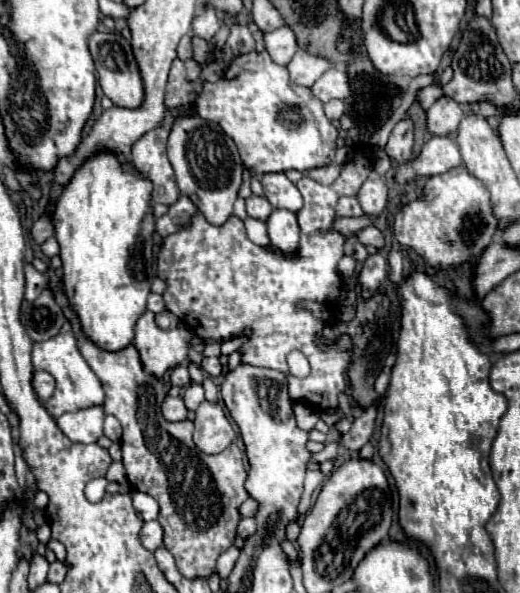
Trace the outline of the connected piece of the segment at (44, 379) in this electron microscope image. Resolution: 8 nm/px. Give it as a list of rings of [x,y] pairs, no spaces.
[[[35,371],[35,375],[33,375],[33,387],[35,387],[37,397],[45,403],[53,395],[53,389],[55,389],[53,375],[45,373],[45,371]]]

